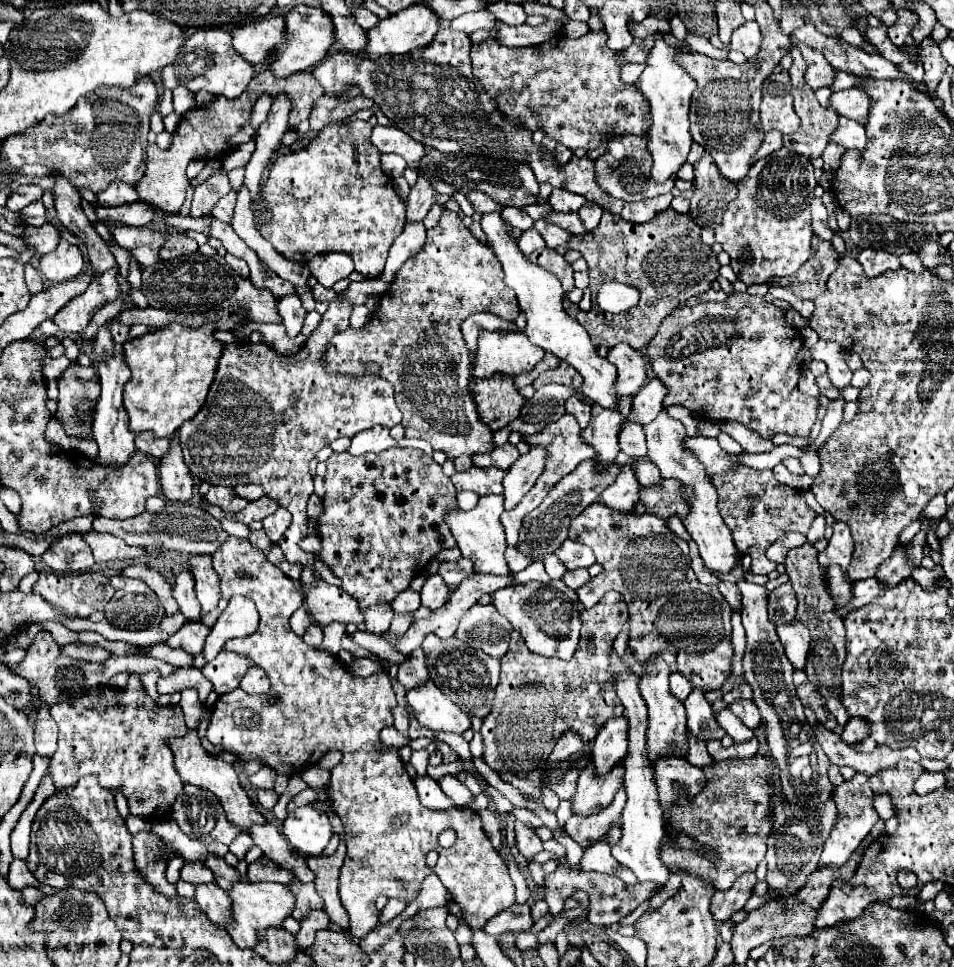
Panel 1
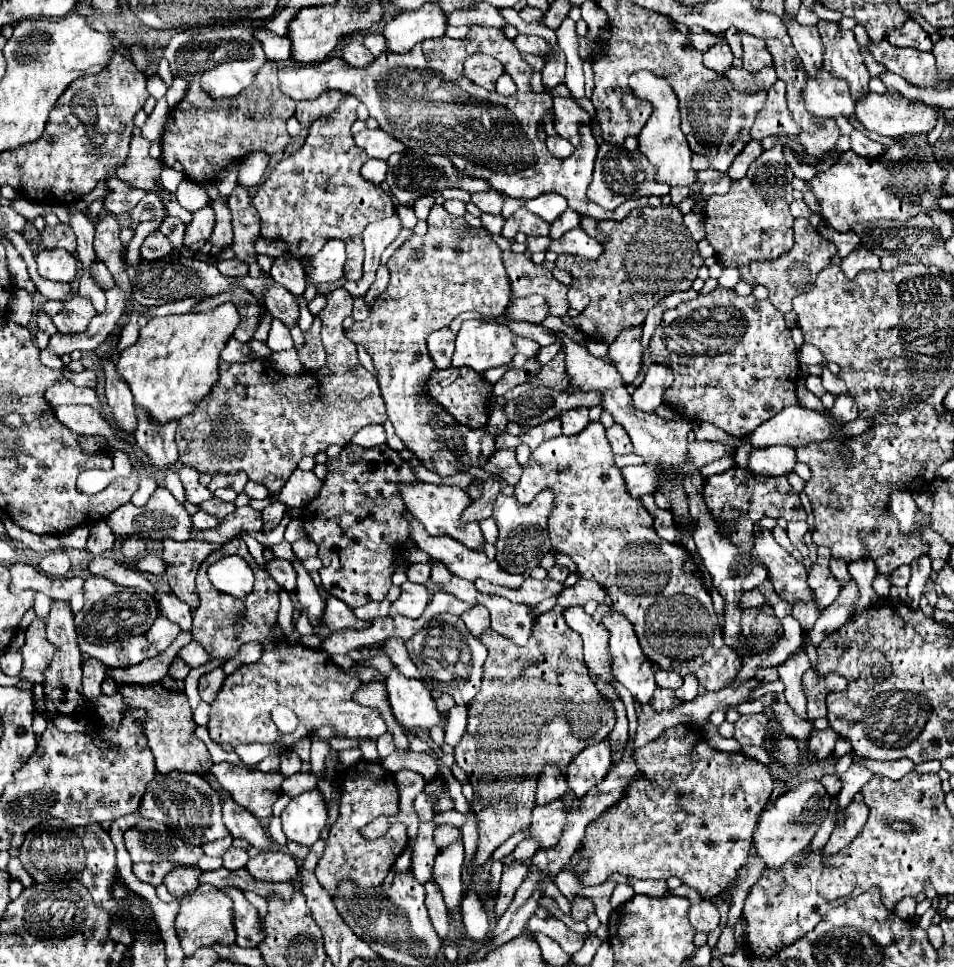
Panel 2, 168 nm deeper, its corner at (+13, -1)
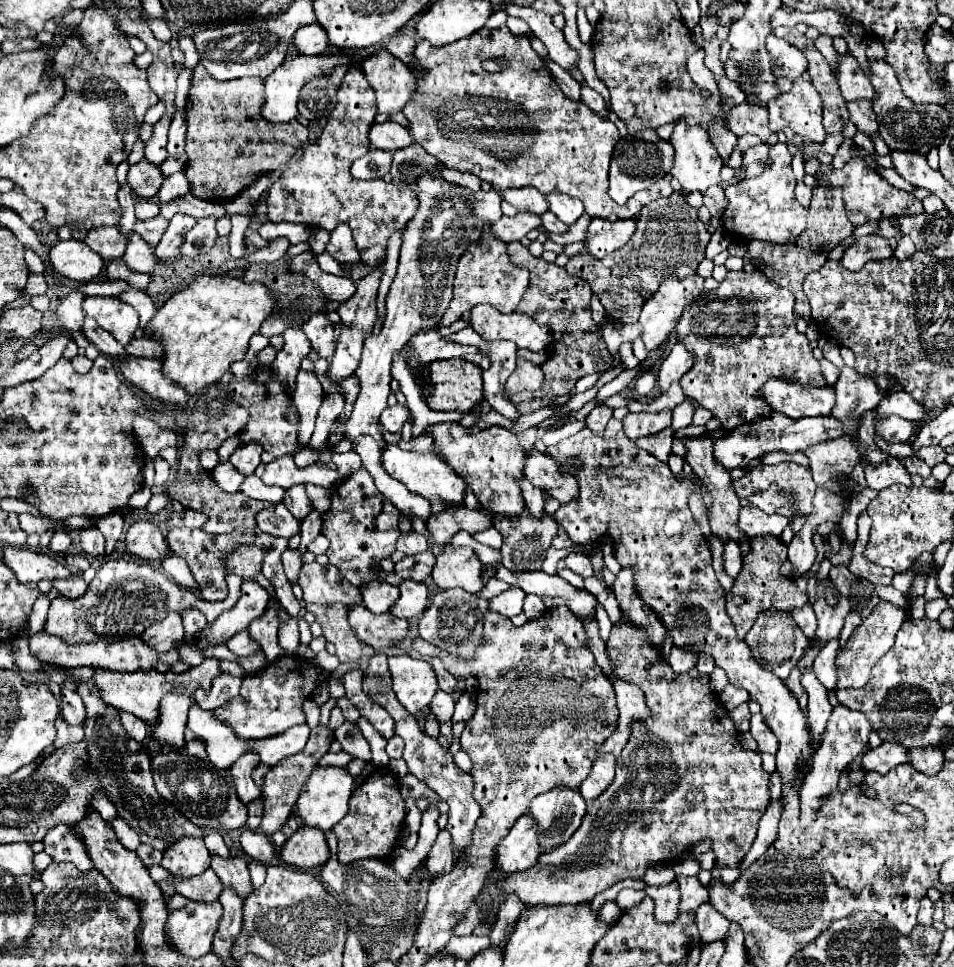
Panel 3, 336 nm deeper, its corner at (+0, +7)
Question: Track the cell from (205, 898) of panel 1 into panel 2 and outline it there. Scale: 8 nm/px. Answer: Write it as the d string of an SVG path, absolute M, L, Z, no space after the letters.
M175 866L163 880L163 884L167 886L167 890L175 896L175 898L181 898L183 894L187 892L193 892L197 890L201 870L197 866Z

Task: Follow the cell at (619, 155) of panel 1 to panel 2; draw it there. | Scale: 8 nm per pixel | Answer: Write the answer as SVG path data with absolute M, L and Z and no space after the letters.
M603 144L599 148L597 160L595 160L595 172L593 172L593 182L587 190L587 196L603 206L605 210L615 210L619 204L631 200L631 198L641 198L641 196L667 196L669 186L659 184L655 180L655 170L649 166L649 160L641 152L629 152L623 146L613 146L613 144Z

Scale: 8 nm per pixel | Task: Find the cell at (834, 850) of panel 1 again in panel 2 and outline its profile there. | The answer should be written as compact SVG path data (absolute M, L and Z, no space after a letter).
M853 762L847 772L841 776L841 782L843 782L843 790L841 794L837 796L839 800L839 812L837 812L837 822L843 822L843 814L841 810L853 800L853 796L863 788L863 784L867 784L871 780L873 772L867 770L861 762Z

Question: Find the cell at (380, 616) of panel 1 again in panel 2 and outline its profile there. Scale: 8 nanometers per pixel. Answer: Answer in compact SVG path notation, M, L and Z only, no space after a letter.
M383 600L383 602L367 602L365 606L355 608L353 614L355 614L359 620L375 620L375 618L387 616L387 614L389 614L389 606L391 606L389 600Z

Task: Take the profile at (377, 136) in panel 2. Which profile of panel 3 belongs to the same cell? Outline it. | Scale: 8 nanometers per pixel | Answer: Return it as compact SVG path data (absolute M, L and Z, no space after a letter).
M388 120L388 122L374 122L374 126L370 128L370 144L378 150L388 150L388 152L396 152L400 148L406 148L412 144L412 136L410 132Z

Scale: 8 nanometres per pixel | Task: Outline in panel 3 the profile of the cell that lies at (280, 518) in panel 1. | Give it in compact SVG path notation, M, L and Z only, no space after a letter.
M294 484L286 490L286 496L282 500L286 508L294 514L294 518L306 518L306 514L312 510L312 504L304 492L302 484Z

